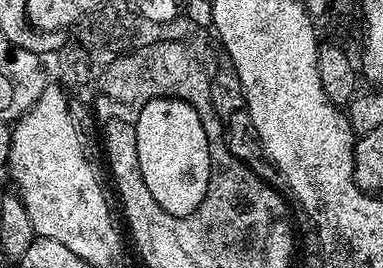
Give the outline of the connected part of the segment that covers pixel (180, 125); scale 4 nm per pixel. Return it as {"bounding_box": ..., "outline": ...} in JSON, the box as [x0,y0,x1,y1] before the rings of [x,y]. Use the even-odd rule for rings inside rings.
{"bounding_box":[134,97,210,216],"outline":[[[158,97],[144,106],[134,126],[137,134],[137,162],[141,162],[141,178],[145,178],[149,194],[153,194],[153,198],[157,198],[157,206],[161,206],[161,210],[169,210],[170,215],[194,216],[197,206],[201,206],[205,198],[210,178],[209,144],[197,112],[185,101]]]}

